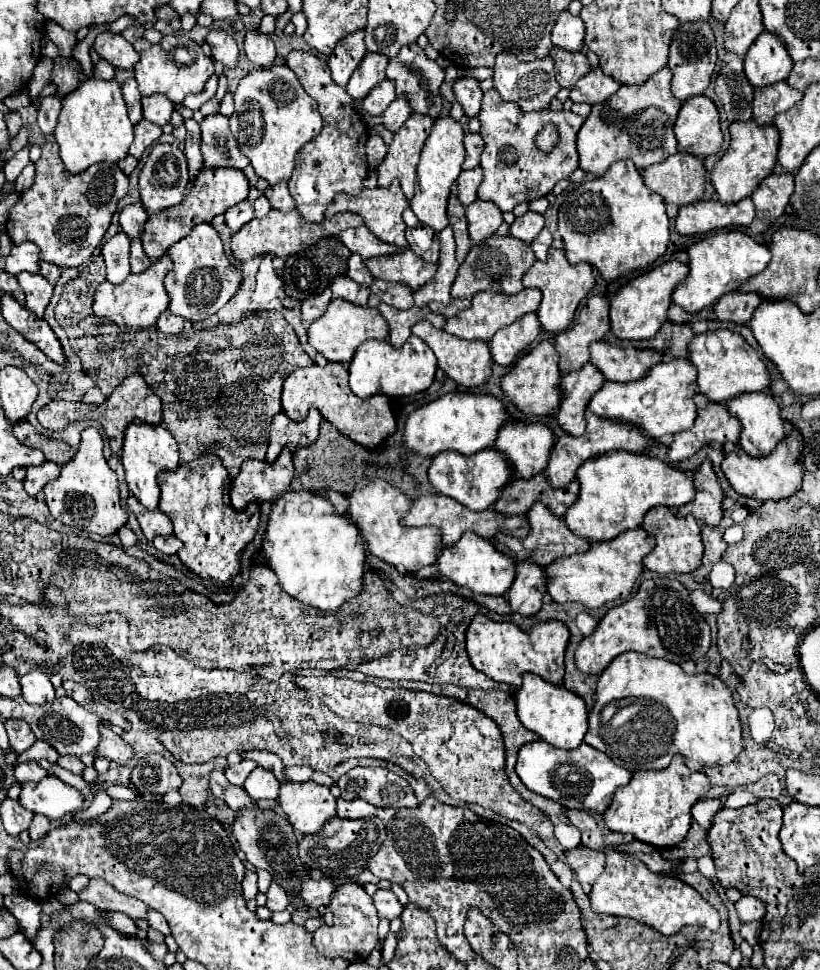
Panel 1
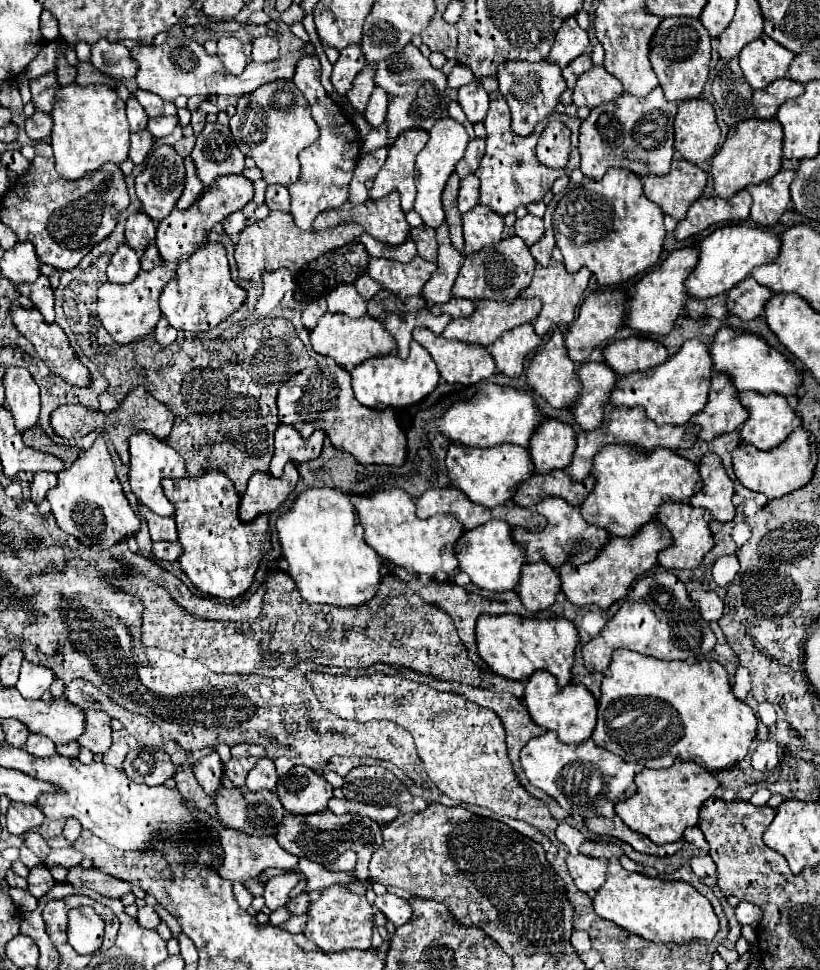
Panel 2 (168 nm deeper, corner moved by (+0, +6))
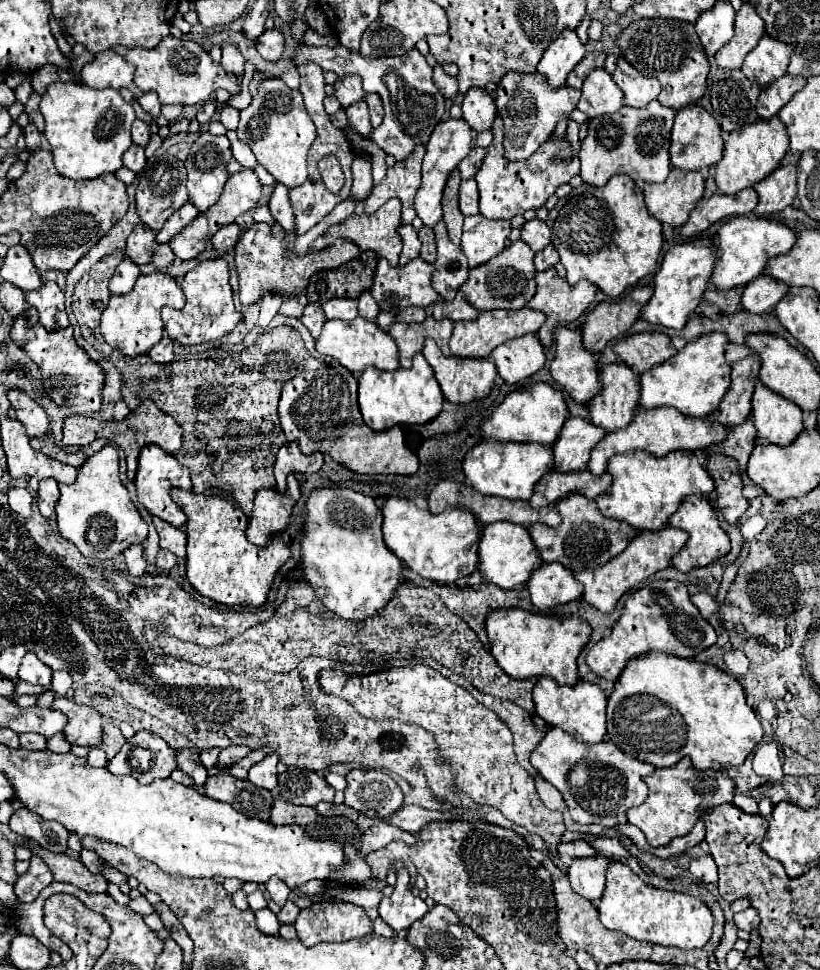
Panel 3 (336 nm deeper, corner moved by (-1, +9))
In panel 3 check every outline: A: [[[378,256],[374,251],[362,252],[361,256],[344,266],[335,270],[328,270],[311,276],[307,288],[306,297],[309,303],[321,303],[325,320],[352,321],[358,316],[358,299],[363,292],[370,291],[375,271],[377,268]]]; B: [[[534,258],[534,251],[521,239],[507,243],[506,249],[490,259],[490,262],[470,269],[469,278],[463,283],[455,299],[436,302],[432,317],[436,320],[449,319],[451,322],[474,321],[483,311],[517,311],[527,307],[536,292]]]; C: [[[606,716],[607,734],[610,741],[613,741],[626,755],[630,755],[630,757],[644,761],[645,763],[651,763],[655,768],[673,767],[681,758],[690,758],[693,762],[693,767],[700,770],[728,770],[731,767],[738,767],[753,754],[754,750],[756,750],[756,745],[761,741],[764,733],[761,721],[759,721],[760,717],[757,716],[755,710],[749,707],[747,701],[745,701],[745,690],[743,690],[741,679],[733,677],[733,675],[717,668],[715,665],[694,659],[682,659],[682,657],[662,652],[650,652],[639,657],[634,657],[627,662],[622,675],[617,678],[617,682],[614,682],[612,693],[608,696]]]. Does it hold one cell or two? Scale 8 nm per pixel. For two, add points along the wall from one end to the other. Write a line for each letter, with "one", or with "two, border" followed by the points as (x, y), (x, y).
A: two, border (357, 300), (354, 298), (335, 297), (329, 298), (322, 304)
B: two, border (460, 289), (466, 300), (479, 312)
C: one

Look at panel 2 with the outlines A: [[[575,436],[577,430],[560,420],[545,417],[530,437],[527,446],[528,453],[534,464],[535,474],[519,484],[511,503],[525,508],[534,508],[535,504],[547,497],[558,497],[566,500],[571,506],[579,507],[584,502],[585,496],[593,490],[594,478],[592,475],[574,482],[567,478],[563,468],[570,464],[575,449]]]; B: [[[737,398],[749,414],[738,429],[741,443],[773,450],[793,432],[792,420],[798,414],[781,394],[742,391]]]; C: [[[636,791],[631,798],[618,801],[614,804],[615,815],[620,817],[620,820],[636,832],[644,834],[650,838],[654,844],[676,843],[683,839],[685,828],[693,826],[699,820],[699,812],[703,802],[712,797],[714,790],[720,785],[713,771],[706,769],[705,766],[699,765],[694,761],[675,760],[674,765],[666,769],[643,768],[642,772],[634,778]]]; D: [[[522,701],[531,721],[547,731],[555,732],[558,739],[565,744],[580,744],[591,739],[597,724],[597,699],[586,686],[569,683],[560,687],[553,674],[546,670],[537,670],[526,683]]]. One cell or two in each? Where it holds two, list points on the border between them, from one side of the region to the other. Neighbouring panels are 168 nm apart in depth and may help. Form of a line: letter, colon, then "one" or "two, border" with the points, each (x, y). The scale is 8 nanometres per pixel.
A: two, border (562, 469), (548, 472), (535, 473)
B: one
C: one
D: one

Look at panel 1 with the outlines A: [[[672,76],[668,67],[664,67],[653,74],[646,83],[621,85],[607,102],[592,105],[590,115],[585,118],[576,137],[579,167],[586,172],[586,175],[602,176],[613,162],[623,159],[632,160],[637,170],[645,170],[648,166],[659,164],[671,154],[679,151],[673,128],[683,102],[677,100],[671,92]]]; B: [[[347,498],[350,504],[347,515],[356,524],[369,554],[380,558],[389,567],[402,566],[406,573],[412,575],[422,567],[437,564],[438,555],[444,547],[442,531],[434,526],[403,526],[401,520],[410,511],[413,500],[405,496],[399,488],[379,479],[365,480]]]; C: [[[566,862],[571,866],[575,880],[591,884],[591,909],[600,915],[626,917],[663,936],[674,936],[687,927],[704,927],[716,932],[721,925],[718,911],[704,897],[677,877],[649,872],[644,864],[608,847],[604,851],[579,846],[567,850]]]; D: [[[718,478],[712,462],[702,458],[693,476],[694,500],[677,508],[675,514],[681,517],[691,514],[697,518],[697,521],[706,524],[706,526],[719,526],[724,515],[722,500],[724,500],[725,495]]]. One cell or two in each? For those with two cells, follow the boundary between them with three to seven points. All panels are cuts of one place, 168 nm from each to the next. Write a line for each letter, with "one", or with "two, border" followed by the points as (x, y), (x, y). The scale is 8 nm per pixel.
A: one
B: one
C: two, border (603, 851), (604, 867), (592, 885)
D: one

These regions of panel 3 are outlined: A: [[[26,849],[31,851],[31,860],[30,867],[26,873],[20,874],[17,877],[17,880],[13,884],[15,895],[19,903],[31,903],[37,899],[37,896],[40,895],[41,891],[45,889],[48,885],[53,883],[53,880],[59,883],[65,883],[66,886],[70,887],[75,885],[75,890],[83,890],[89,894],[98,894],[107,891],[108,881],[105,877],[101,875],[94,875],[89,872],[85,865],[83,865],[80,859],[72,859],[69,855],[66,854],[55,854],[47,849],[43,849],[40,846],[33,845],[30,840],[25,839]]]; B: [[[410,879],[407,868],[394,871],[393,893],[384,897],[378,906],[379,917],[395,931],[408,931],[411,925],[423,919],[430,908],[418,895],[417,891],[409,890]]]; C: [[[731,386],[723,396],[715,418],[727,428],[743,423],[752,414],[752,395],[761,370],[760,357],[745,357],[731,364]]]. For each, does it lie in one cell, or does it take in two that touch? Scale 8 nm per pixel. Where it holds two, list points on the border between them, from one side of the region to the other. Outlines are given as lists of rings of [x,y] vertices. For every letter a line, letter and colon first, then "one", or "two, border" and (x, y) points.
A: two, border (32, 856), (39, 857), (46, 864), (54, 879)
B: one
C: one

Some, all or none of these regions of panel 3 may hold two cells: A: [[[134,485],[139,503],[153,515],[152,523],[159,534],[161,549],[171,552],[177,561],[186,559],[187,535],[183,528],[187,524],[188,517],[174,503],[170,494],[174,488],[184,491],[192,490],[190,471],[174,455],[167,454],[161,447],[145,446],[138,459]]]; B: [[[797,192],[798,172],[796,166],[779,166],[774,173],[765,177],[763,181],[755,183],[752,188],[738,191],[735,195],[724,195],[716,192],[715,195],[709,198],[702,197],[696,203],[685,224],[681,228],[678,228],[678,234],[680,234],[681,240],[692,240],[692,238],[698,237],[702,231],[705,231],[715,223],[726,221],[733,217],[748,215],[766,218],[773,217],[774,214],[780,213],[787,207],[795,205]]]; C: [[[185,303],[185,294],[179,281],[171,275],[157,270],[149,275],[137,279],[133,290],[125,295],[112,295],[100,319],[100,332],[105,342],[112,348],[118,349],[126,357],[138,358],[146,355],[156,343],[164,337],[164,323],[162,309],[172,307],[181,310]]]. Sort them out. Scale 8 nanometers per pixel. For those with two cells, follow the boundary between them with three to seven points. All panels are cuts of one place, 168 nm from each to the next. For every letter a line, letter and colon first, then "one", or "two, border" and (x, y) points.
A: two, border (153, 516), (158, 516), (163, 521), (182, 529)
B: two, border (752, 187), (758, 198), (752, 212), (753, 214)
C: one

